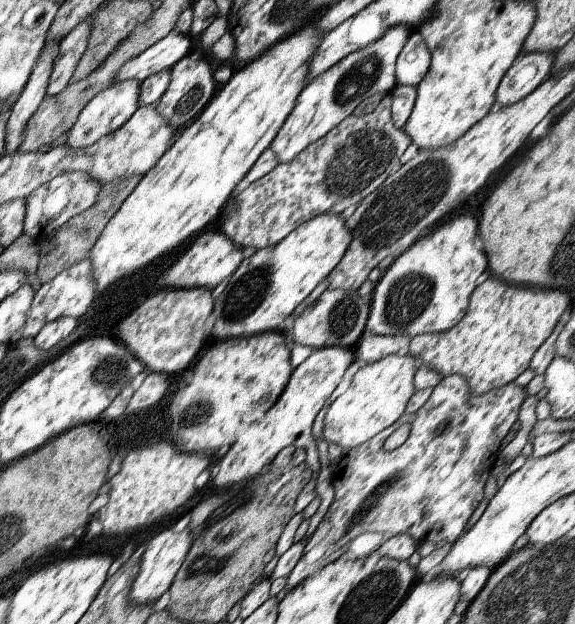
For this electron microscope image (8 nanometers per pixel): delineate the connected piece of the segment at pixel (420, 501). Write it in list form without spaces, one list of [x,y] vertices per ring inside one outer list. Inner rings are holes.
[[[456,373],[444,377],[433,388],[422,408],[412,414],[404,412],[399,418],[397,425],[411,426],[408,439],[399,448],[384,450],[385,438],[395,429],[390,426],[343,454],[331,479],[331,488],[335,489],[334,501],[313,536],[307,541],[304,554],[287,578],[282,594],[331,562],[370,556],[394,535],[406,533],[419,543],[430,540],[430,544],[437,546],[457,541],[472,512],[484,498],[484,485],[498,459],[502,439],[518,420],[518,410],[526,397],[528,393],[525,387],[514,381],[481,395],[471,394],[467,380]]]

